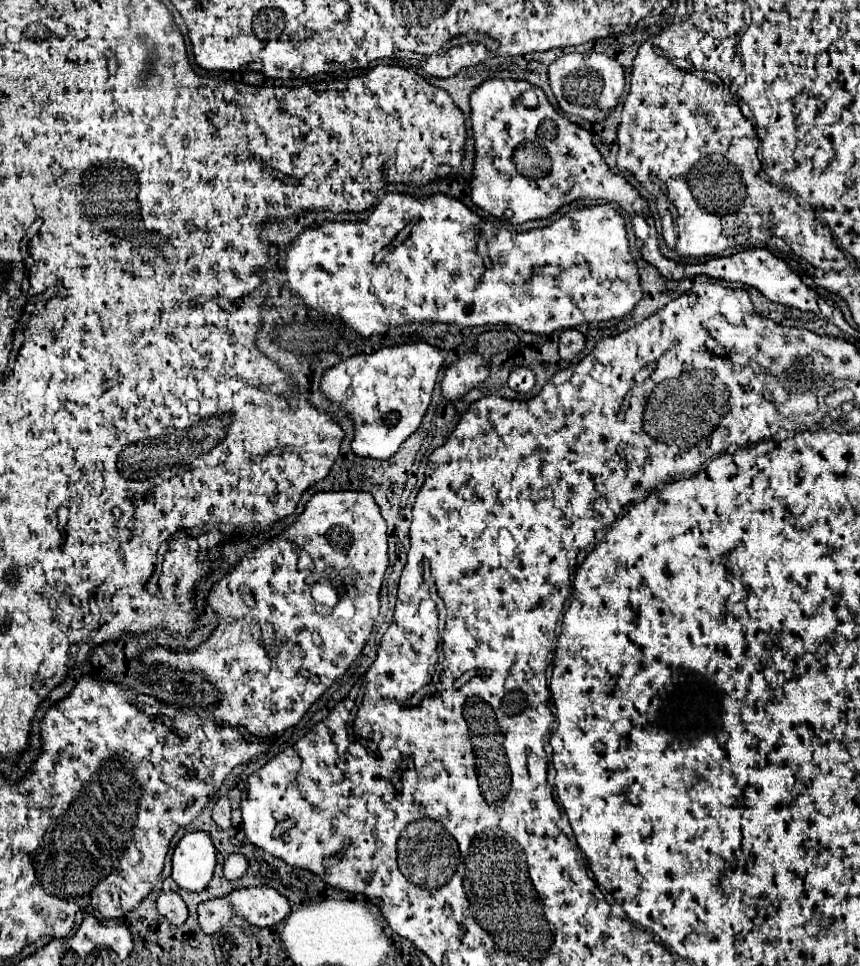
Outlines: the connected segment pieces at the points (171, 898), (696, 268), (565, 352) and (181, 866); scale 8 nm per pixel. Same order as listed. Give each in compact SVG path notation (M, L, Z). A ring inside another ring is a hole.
M172 890L162 892L162 894L158 896L156 904L158 904L158 912L160 912L170 924L180 926L180 924L184 924L184 920L188 918L184 900L182 900L176 892L172 892Z
M766 248L742 250L742 252L736 252L732 256L712 258L712 260L702 262L702 264L678 264L678 262L672 262L672 260L666 260L666 258L662 258L660 262L662 264L656 264L656 266L660 266L662 276L672 278L672 280L682 280L682 278L692 278L692 276L698 276L698 274L706 274L706 276L712 276L712 278L718 278L718 280L738 282L738 284L752 286L752 288L760 290L768 300L772 300L776 304L784 304L784 306L790 306L790 308L798 308L802 312L820 314L820 310L818 310L818 294L814 290L810 290L800 280L800 276L788 268L786 262L778 260Z
M564 330L560 340L560 358L562 360L574 360L586 344L586 336L580 330Z
M188 832L172 856L172 880L188 890L202 892L216 868L216 848L206 832Z

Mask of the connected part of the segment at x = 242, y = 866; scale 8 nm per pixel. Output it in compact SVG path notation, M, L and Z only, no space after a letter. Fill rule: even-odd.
M230 854L224 862L224 876L228 880L238 880L242 878L250 868L250 862L246 860L244 854Z

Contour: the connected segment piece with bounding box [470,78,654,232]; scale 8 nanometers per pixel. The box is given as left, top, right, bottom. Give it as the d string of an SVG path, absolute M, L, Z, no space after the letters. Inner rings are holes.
M496 78L496 80L486 80L484 84L480 84L480 88L476 88L470 96L470 108L472 108L470 120L472 120L472 136L474 136L474 150L476 150L474 170L472 170L472 180L470 180L472 202L496 218L510 220L512 224L522 224L522 222L536 220L536 218L548 218L562 204L570 204L578 198L596 198L596 200L616 202L622 210L626 210L630 214L634 232L636 232L636 224L654 224L654 220L648 212L646 200L620 174L610 172L604 158L594 148L590 132L586 132L578 124L572 124L568 118L558 116L556 110L550 106L548 98L544 96L544 92L538 96L536 108L526 108L518 102L518 96L528 88L534 88L534 86L528 82L522 82L522 80ZM524 142L528 142L528 148L530 148L528 176L518 172L518 168L512 160L514 150Z

